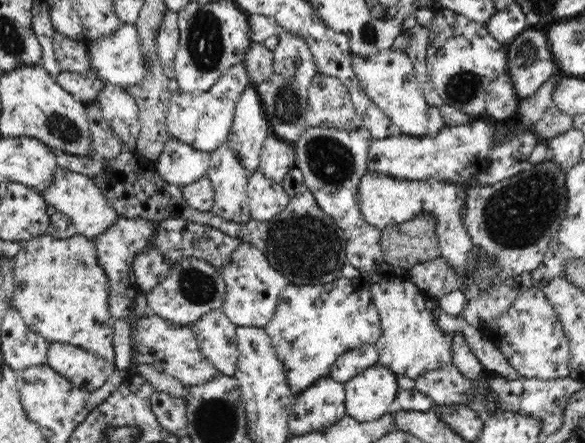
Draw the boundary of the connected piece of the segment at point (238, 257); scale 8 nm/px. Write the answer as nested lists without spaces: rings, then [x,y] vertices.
[[[243,242],[219,272],[225,282],[225,299],[221,309],[236,326],[265,327],[273,317],[281,290],[289,286],[288,280],[278,273],[265,255],[254,245]]]

